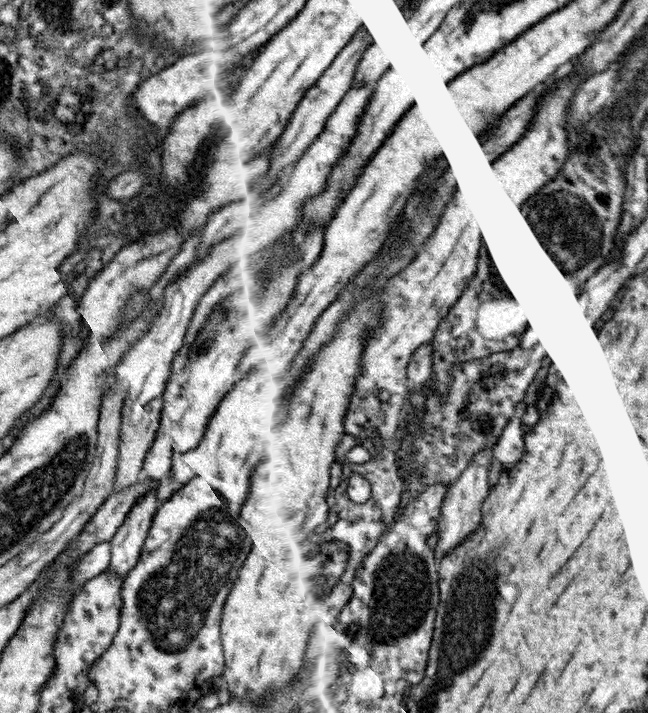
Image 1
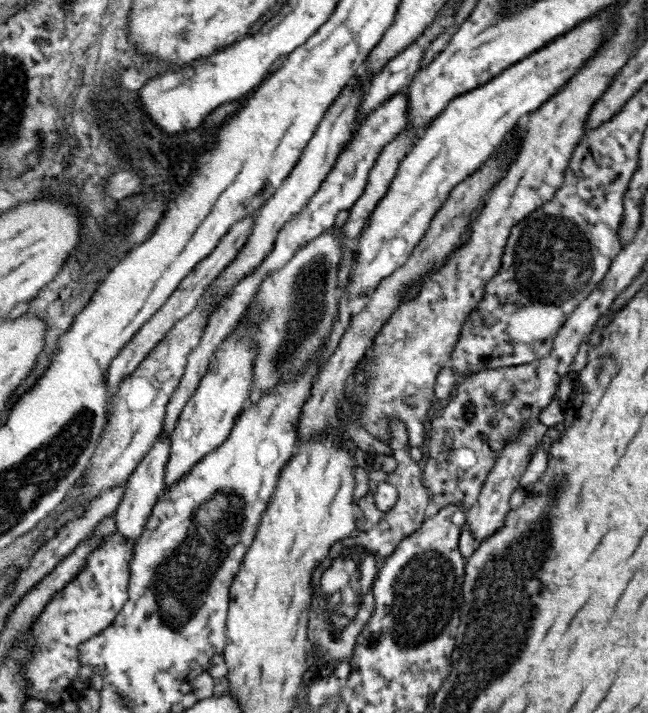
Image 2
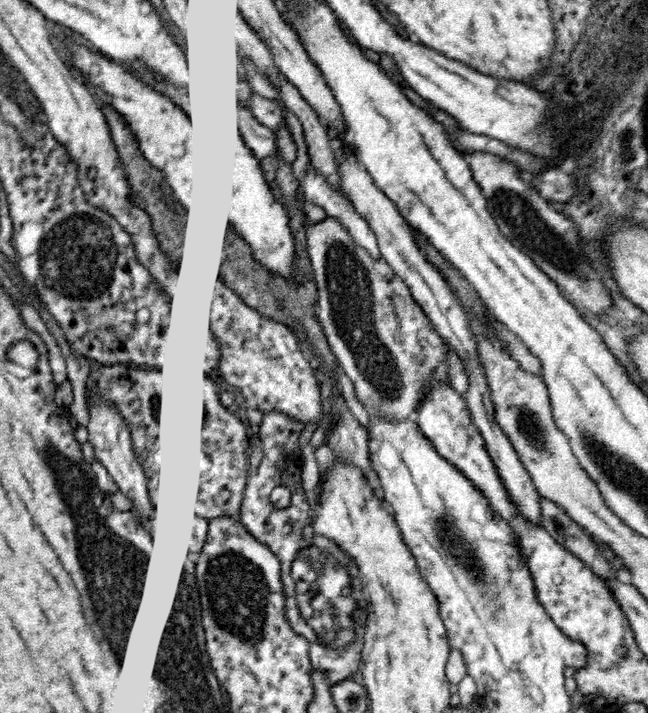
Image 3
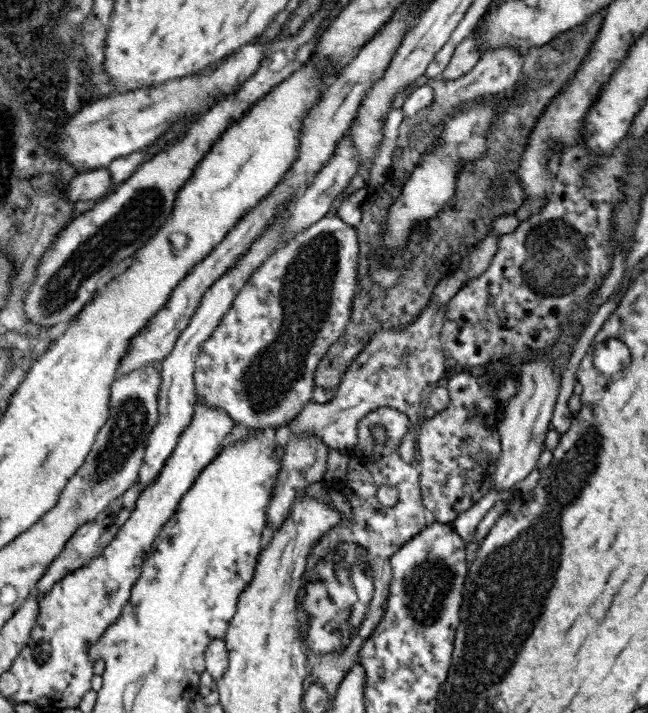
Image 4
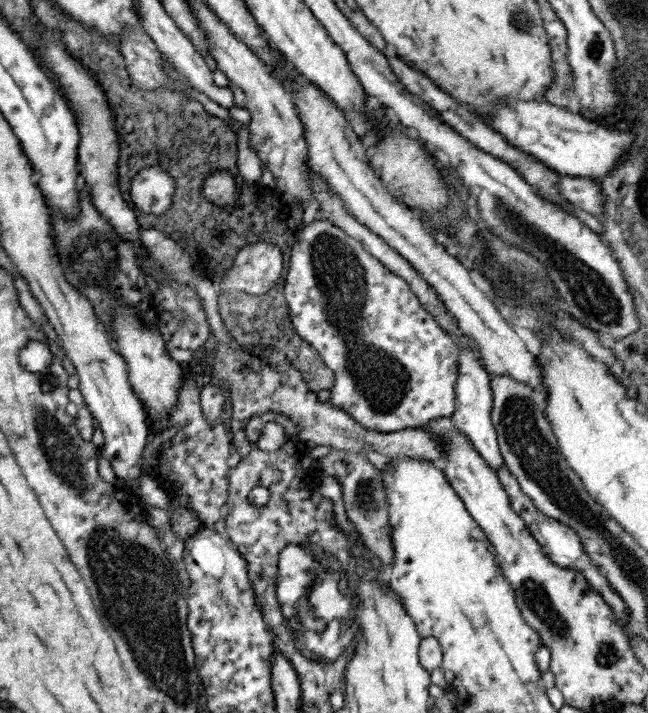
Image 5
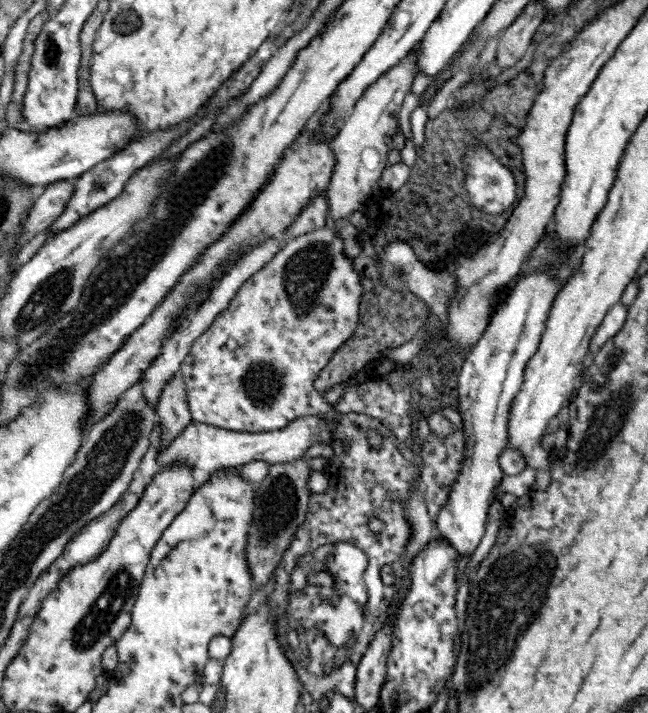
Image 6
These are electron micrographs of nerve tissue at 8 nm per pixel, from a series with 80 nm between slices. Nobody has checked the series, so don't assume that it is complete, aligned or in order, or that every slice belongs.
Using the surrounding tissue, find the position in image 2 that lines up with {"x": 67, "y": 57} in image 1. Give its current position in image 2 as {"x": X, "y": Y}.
{"x": 84, "y": 55}

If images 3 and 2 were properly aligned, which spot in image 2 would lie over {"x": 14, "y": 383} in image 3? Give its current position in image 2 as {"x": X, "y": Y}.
{"x": 619, "y": 385}

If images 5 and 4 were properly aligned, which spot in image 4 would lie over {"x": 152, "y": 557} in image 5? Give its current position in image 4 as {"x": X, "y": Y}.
{"x": 495, "y": 557}

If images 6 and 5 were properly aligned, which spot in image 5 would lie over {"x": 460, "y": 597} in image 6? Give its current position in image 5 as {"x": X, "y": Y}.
{"x": 187, "y": 597}

